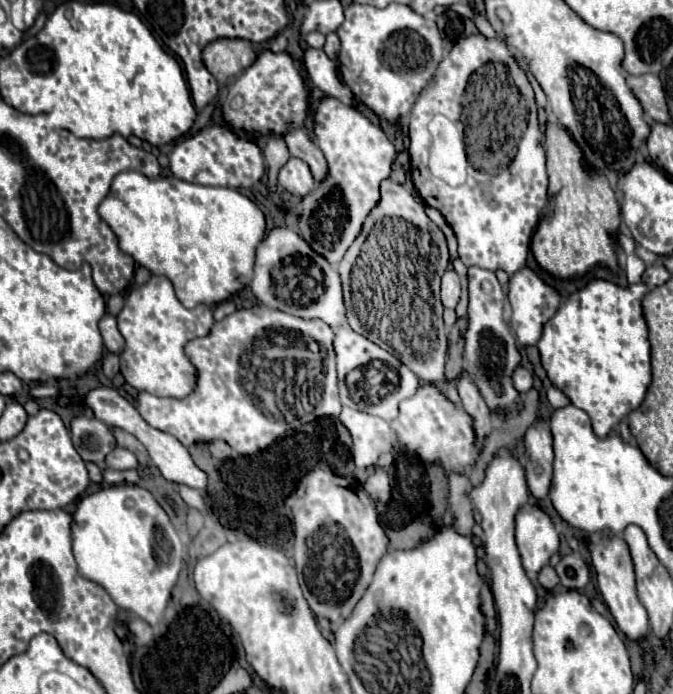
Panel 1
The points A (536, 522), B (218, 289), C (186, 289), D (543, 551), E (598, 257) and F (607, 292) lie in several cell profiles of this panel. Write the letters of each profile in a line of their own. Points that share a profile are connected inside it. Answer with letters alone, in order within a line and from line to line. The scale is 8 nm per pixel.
A D
B C
E
F

